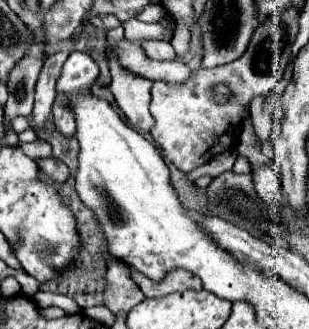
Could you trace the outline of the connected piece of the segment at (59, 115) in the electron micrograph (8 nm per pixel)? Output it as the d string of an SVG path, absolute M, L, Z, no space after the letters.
M58 96L58 98L54 100L52 114L54 114L54 124L56 124L56 130L58 130L62 136L66 136L66 138L74 136L74 132L76 132L74 114L68 110L66 100L62 100L62 96Z

